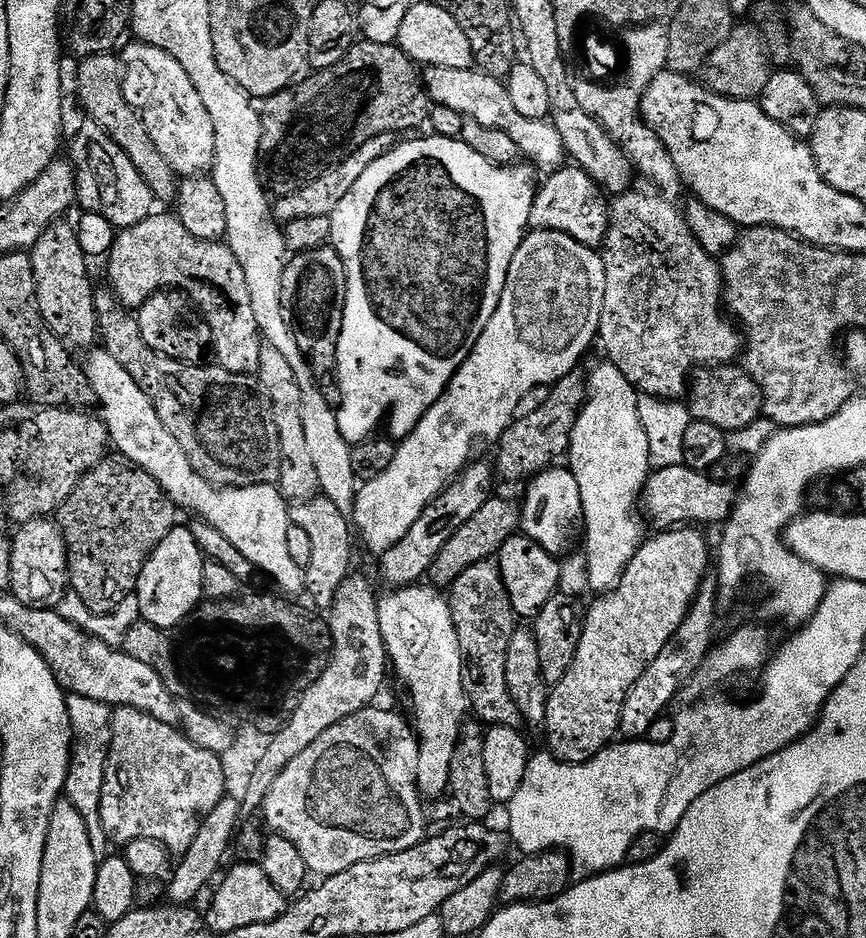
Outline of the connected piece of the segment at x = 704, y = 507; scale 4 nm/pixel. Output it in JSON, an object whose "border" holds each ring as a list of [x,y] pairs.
{"border":[[[681,463],[655,469],[648,477],[642,493],[645,517],[654,522],[655,529],[669,531],[691,524],[725,523],[735,508],[738,494],[733,486],[710,478],[705,472],[695,471]]]}

